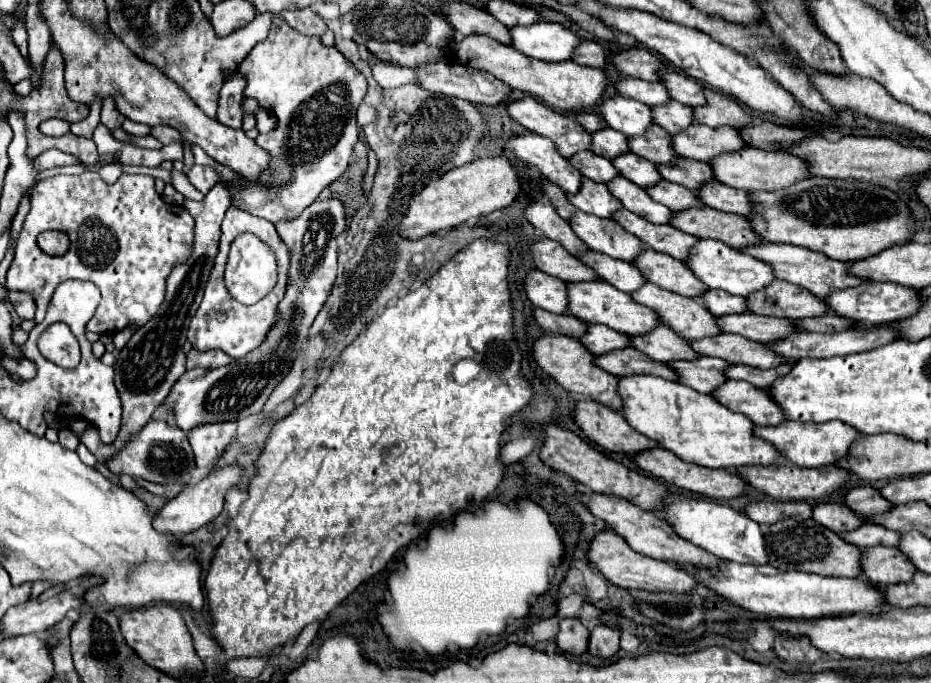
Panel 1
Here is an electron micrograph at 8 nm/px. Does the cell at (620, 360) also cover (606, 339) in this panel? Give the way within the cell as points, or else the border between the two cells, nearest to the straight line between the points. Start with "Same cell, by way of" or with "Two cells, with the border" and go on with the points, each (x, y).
Two cells, with the border (596, 356), (599, 357), (599, 355), (615, 352), (617, 349), (621, 350), (623, 349), (623, 347), (630, 346)

